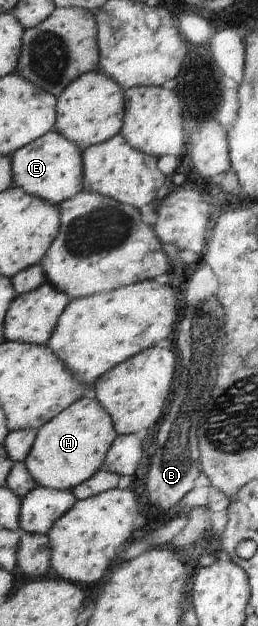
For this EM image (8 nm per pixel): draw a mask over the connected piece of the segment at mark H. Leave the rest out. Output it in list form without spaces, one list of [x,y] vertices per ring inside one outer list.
[[[93,395],[86,396],[39,429],[25,464],[40,486],[60,491],[72,490],[103,469],[118,435],[115,421],[103,404]]]

